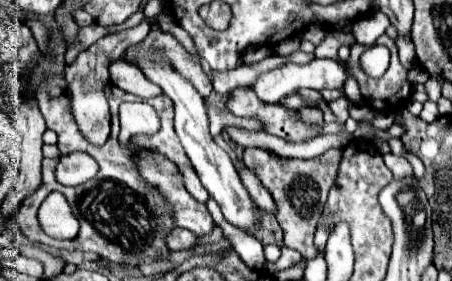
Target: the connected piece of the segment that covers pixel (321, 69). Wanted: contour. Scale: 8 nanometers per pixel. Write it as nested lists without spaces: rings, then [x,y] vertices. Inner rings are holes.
[[[319,60],[309,64],[285,64],[277,70],[261,74],[251,86],[259,100],[267,104],[277,104],[283,96],[295,94],[299,88],[343,88],[347,80],[347,68],[339,60]]]

